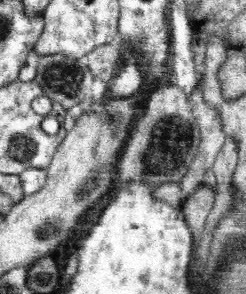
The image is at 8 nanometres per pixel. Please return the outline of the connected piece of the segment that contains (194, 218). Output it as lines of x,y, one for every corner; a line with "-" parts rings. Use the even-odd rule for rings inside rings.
202,184
187,199
181,210
188,226
193,231
204,228
208,213
212,210
215,190

